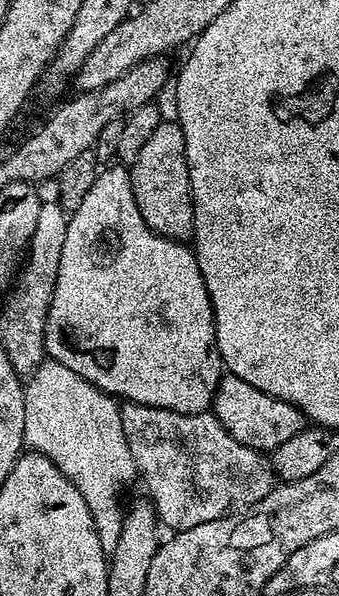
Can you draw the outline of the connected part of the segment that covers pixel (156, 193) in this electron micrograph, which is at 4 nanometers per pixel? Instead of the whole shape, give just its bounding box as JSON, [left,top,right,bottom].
[130,120,195,243]

